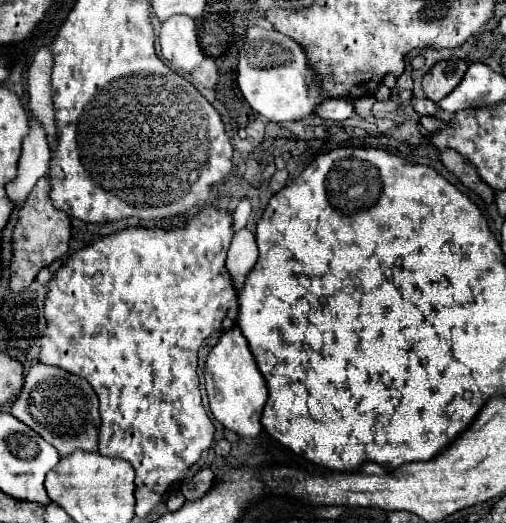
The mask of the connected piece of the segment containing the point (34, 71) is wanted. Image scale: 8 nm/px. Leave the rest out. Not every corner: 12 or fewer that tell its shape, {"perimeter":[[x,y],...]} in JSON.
{"perimeter":[[51,50],[29,66],[29,112],[57,148],[51,102]]}

